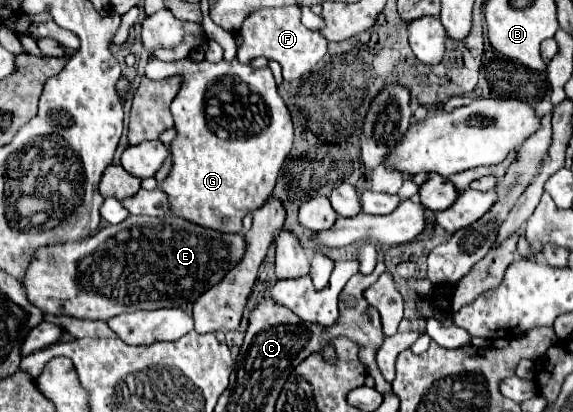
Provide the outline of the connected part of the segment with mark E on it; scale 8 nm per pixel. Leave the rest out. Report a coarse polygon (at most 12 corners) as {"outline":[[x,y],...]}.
{"outline":[[129,215],[37,251],[29,301],[109,319],[187,307],[243,235]]}

